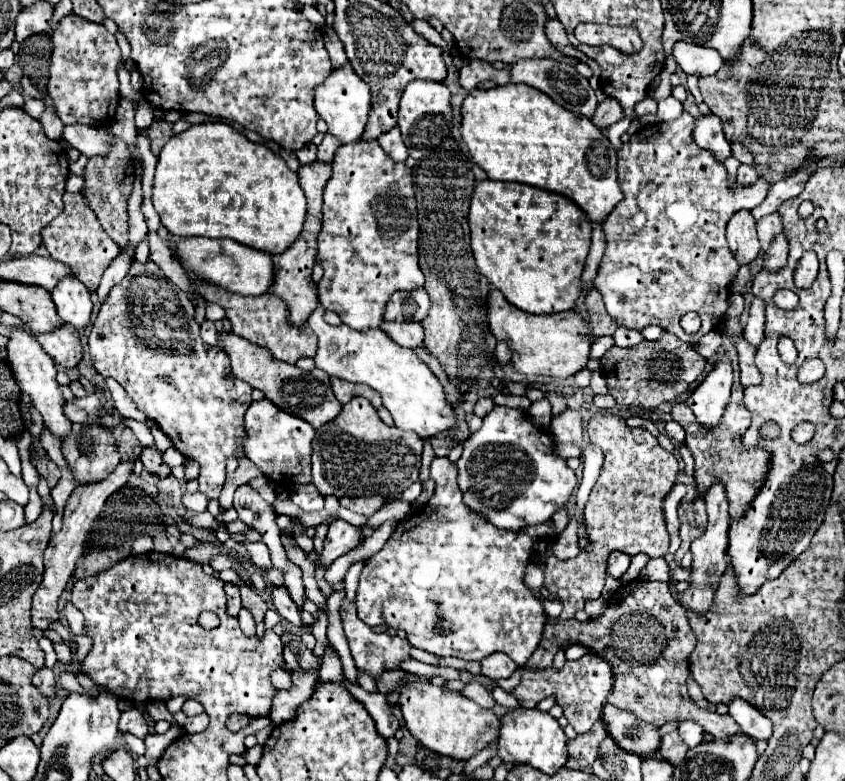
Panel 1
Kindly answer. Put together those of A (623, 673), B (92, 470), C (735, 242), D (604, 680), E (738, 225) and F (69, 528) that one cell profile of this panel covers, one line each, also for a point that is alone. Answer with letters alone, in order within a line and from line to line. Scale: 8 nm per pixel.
A
B
C E
D
F

